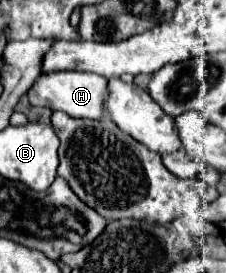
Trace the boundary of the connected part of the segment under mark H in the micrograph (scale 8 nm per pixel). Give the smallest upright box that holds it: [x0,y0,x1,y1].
[28,71,108,119]

